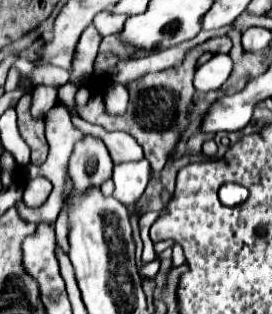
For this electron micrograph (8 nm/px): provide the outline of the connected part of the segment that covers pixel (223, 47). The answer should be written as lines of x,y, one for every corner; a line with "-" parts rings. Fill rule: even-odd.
214,37
208,39
206,43
198,45
196,49
192,49
192,53
188,53
186,61
182,63
180,69
168,69
168,71
158,71
158,73
148,73
144,77
140,77
138,81
130,83
130,107
122,117
110,117
104,113
104,103
102,103
102,81
94,81
92,85
92,97
88,101
86,107
80,109
80,117
88,123
96,123
102,125
106,131
126,131
130,133
140,147
144,149
144,157
150,161
150,165
154,169
164,169
164,165
168,163
168,159
172,157
174,147
180,141
182,131
188,125
188,109
190,105
194,105
194,73
196,73
196,61
200,55
204,53
230,53
232,49
232,41
228,37

